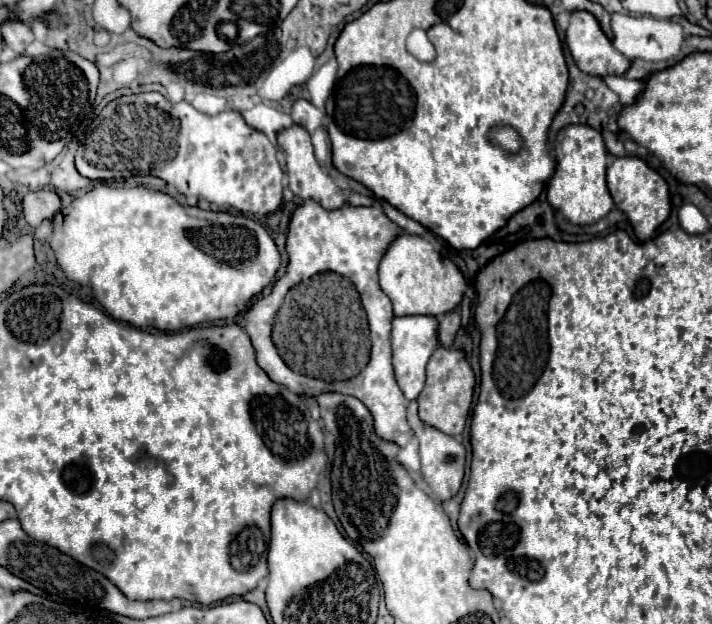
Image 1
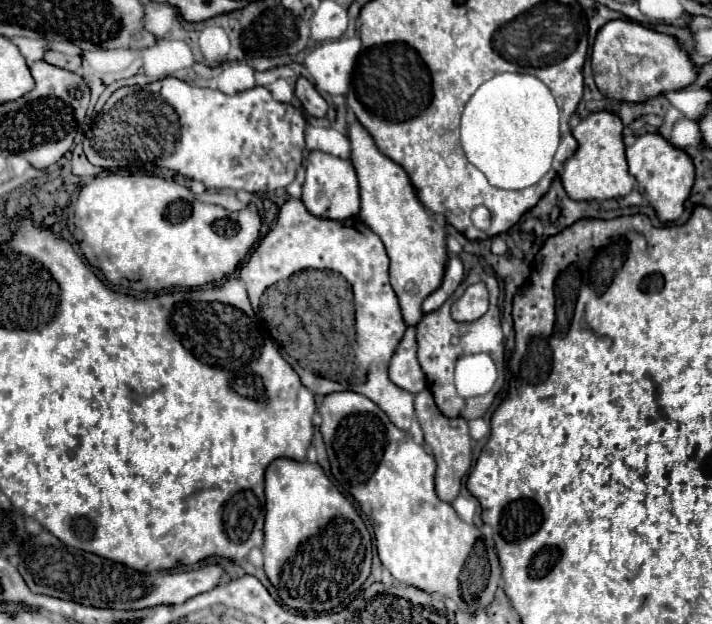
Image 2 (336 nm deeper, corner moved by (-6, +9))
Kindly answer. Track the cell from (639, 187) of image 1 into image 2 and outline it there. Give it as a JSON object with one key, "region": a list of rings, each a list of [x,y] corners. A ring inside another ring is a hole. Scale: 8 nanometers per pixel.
{"region":[[[659,133],[641,135],[631,147],[627,147],[629,173],[637,179],[641,195],[653,205],[661,221],[677,221],[683,215],[683,205],[691,193],[695,181],[695,167],[691,157],[663,139]]]}

